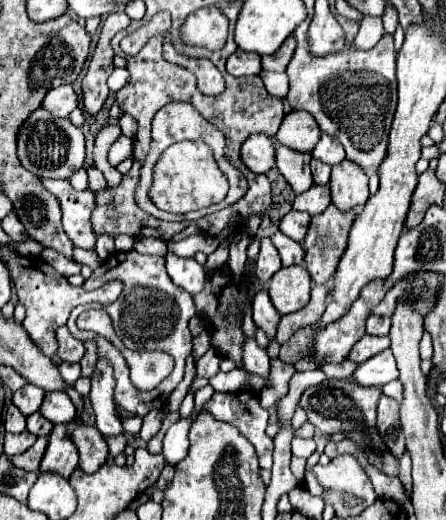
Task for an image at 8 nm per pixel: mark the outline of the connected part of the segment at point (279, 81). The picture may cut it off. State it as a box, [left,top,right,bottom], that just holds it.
[260,72,288,100]

